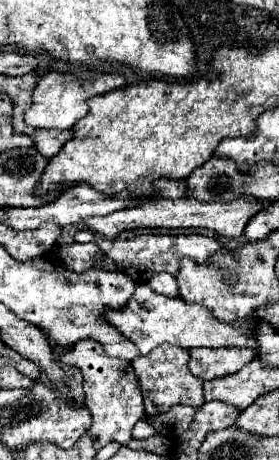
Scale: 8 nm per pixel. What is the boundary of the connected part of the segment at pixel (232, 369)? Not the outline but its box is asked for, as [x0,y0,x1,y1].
[191,349,255,381]

